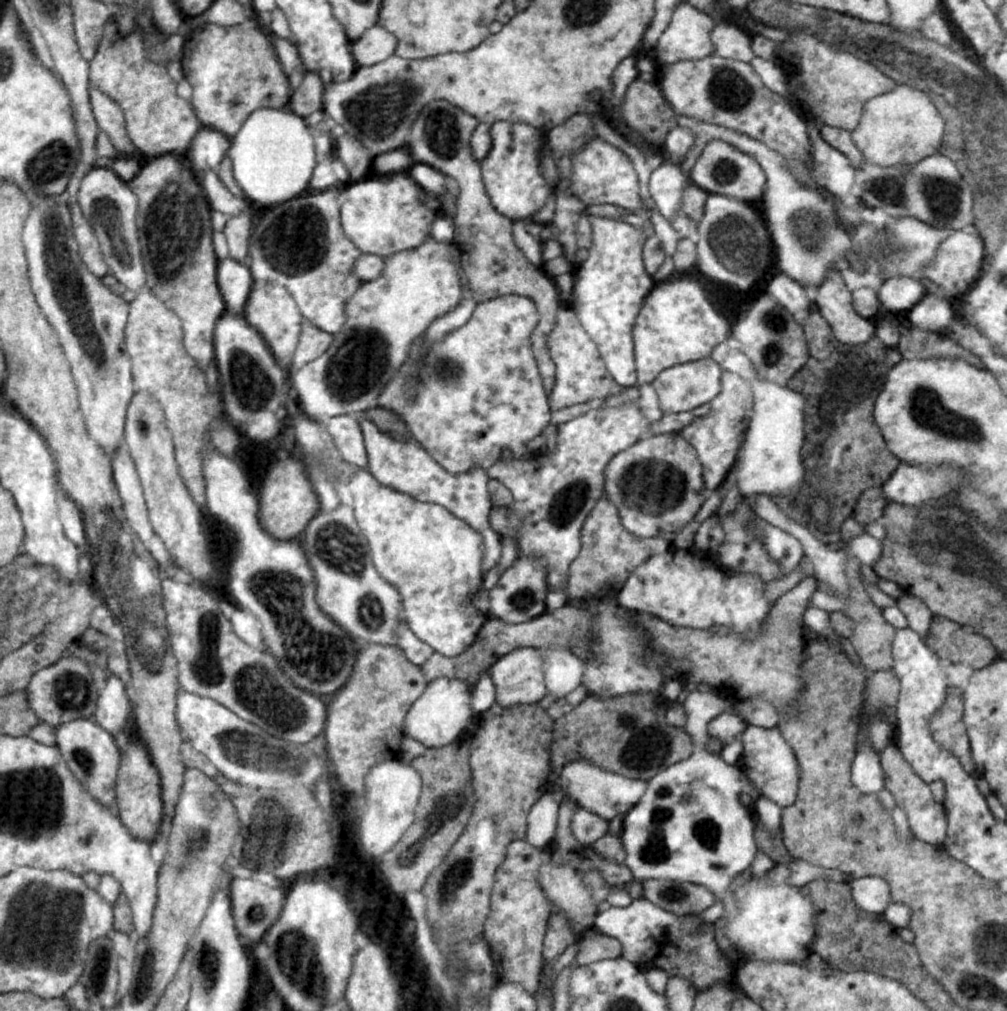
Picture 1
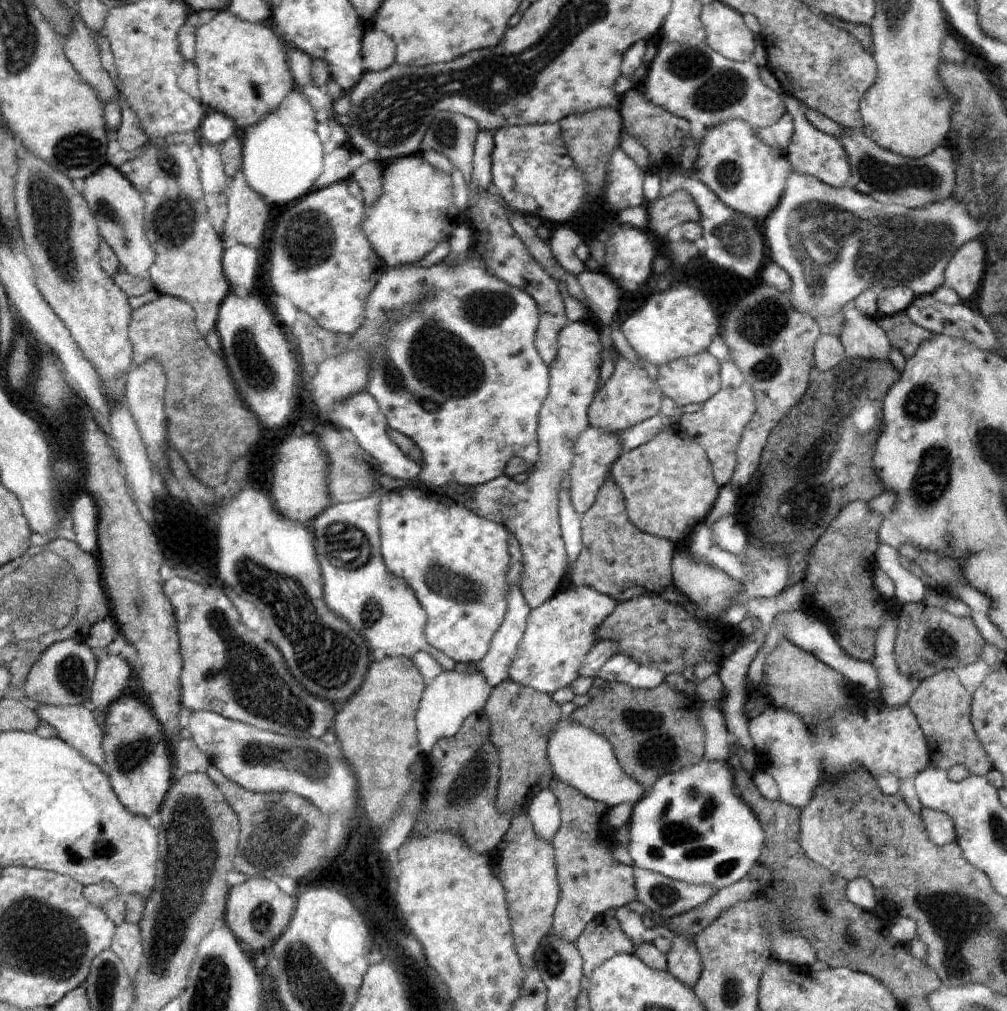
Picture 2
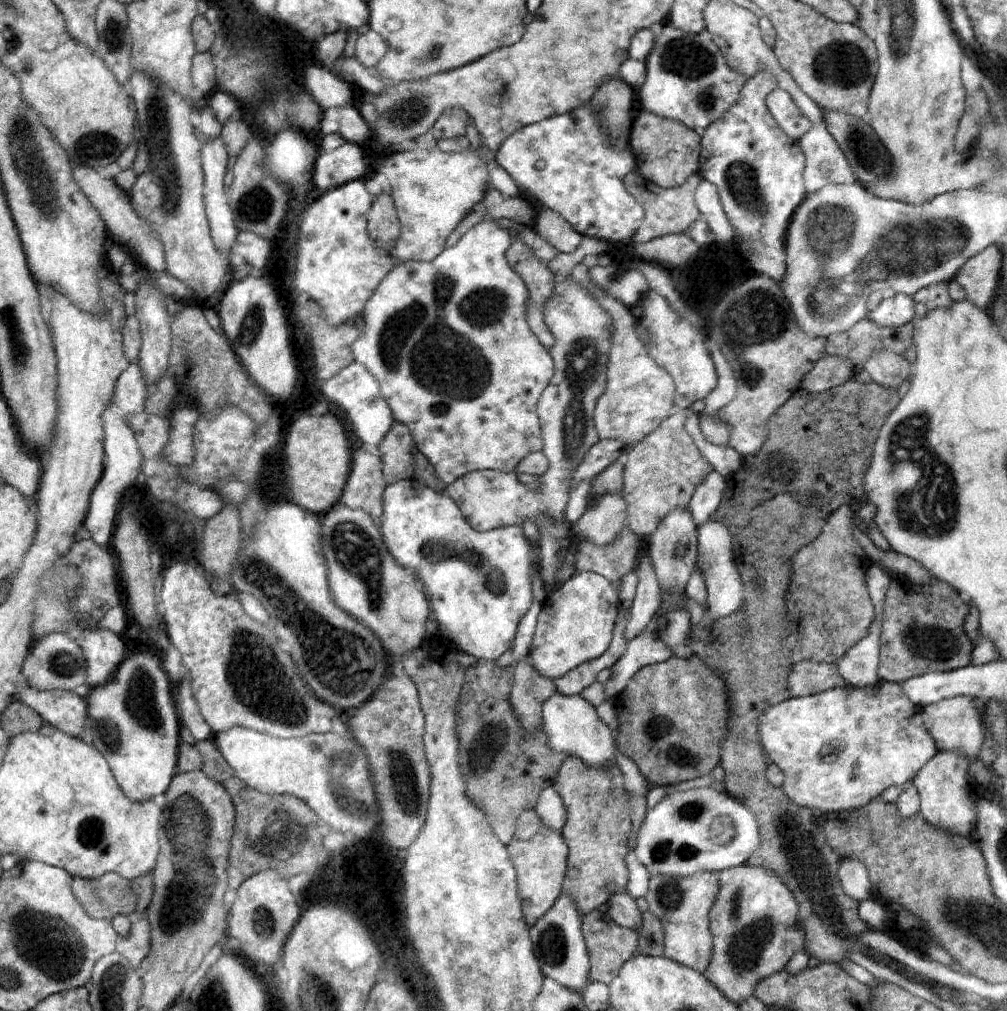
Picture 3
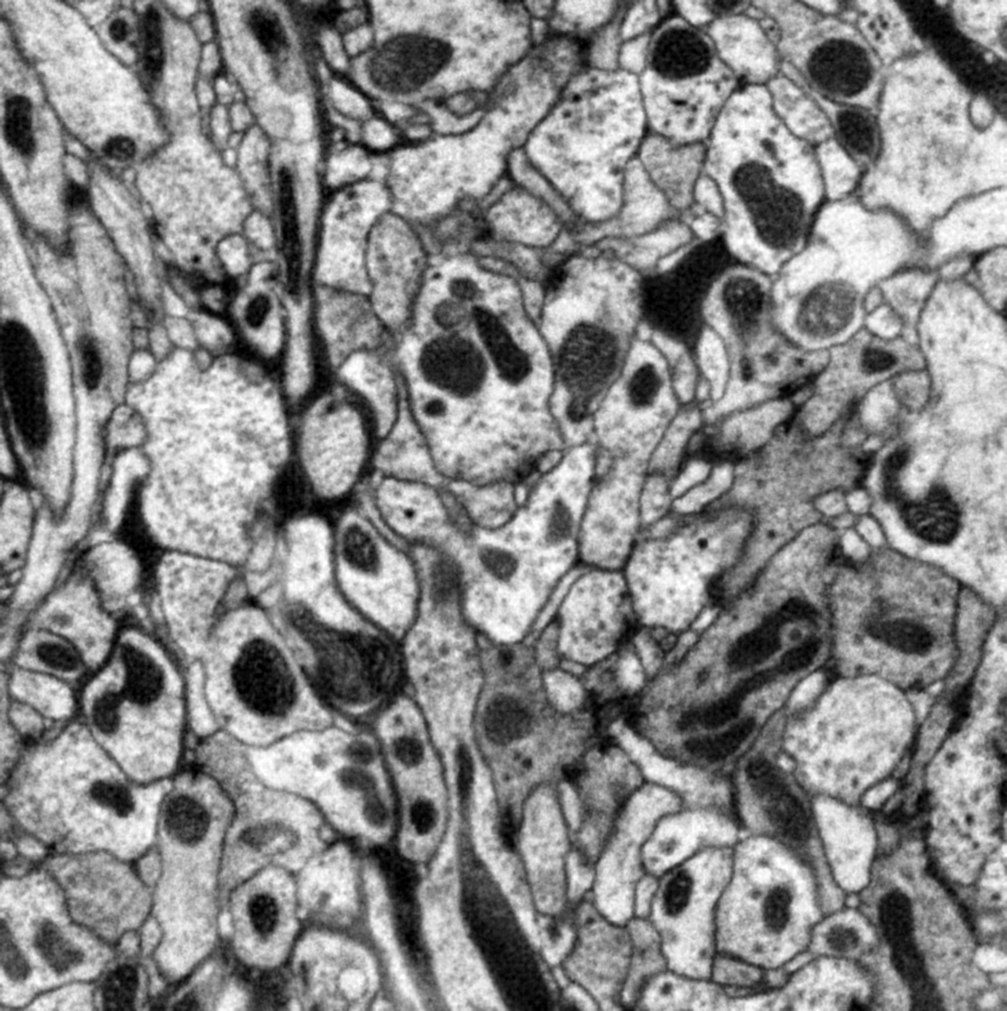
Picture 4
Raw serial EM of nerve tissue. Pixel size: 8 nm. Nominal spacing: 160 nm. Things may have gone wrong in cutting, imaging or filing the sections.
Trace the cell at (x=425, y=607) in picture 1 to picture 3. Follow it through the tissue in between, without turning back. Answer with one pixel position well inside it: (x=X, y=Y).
(x=481, y=584)

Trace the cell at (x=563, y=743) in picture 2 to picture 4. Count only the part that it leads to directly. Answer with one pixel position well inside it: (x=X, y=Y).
(x=565, y=692)

